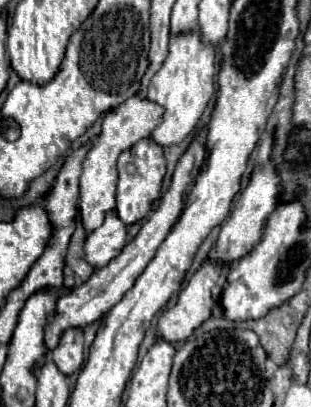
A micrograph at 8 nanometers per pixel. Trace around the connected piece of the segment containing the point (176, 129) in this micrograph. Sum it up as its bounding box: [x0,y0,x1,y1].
[147,32,215,148]

